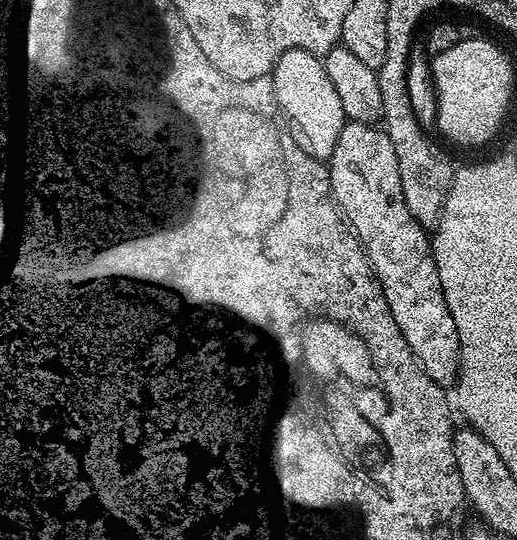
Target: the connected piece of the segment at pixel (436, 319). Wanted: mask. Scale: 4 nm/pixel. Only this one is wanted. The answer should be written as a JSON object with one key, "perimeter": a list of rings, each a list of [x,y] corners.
{"perimeter":[[[347,121],[328,160],[328,169],[330,192],[370,259],[396,328],[400,328],[414,359],[432,381],[443,388],[453,387],[460,368],[460,336],[452,312],[448,312],[444,288],[440,288],[431,235],[404,204],[392,140],[377,125]]]}

